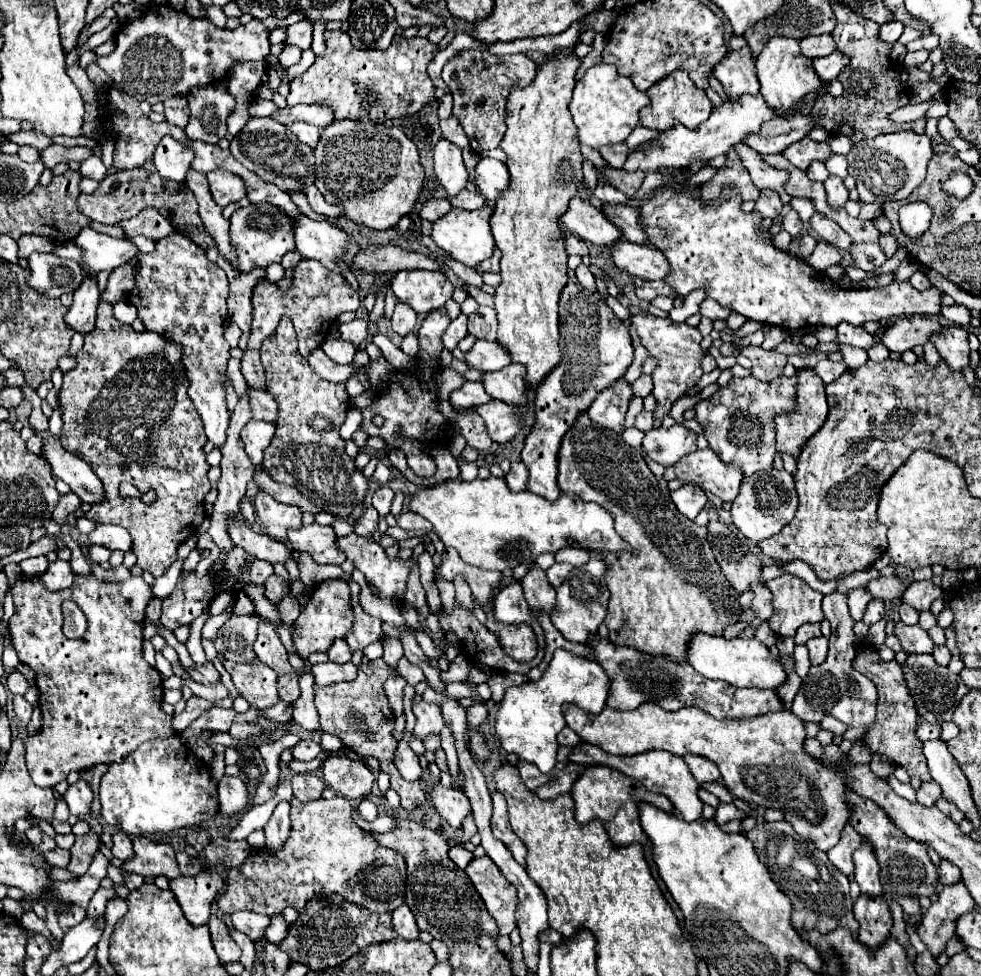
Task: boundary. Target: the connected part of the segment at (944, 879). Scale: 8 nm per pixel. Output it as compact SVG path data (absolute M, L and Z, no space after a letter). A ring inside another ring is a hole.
M941 860L939 864L939 880L943 886L953 886L961 882L961 872L955 868L955 864L949 864L947 860Z

